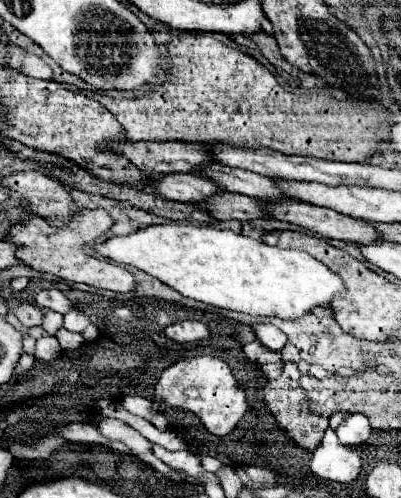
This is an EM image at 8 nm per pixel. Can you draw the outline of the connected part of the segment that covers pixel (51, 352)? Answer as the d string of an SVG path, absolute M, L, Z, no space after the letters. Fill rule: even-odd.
M47 334L47 336L41 336L41 338L37 340L35 358L49 362L49 360L57 358L59 354L61 354L61 346L59 346L59 342L57 342L55 336L49 336L49 334Z

